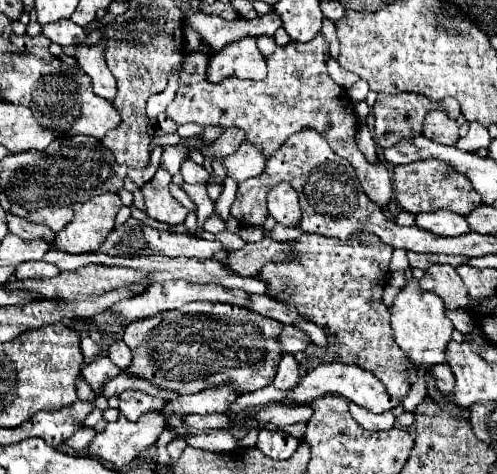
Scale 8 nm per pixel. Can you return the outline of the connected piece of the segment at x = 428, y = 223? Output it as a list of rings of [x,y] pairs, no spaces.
[[[434,211],[434,213],[418,213],[416,227],[434,233],[436,237],[458,237],[470,231],[466,219],[458,213],[450,211]]]

